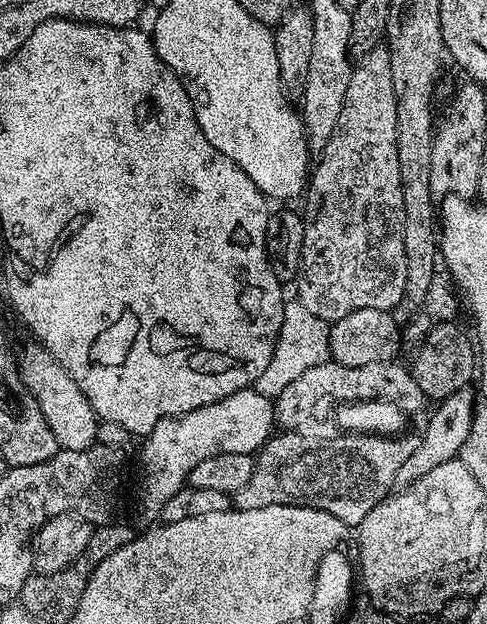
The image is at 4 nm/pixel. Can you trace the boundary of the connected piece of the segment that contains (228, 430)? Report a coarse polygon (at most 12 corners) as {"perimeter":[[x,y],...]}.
{"perimeter":[[253,389],[161,419],[141,440],[150,525],[220,453],[254,455],[276,407]]}

